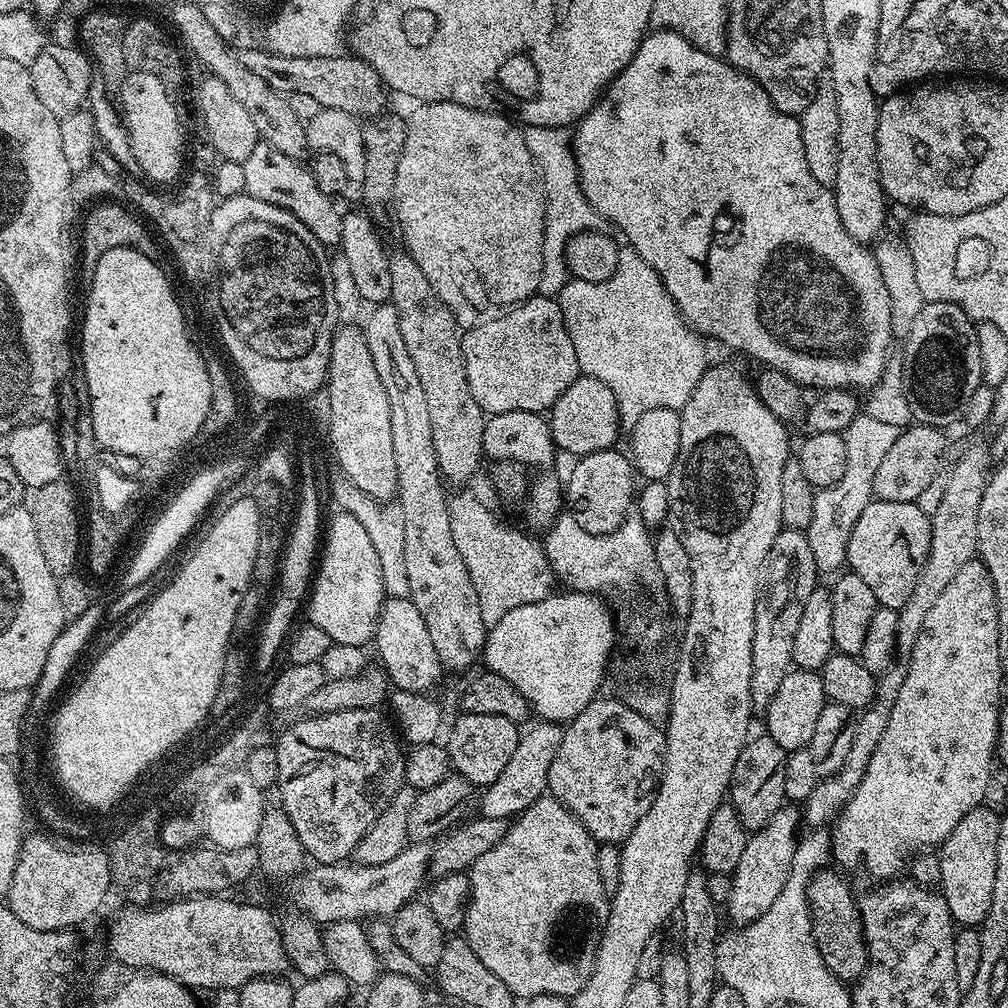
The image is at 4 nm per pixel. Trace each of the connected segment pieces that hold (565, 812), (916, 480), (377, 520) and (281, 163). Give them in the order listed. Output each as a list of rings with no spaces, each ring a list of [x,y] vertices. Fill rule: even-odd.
[[[545,794],[508,824],[508,833],[502,838],[502,842],[498,842],[498,846],[494,846],[494,850],[486,850],[486,854],[482,854],[482,858],[478,858],[478,862],[472,864],[470,879],[472,890],[464,914],[462,936],[468,941],[470,950],[474,950],[474,954],[478,954],[478,959],[495,976],[502,978],[502,982],[506,982],[513,997],[531,998],[538,994],[554,994],[565,998],[576,996],[582,990],[582,986],[586,986],[592,973],[596,947],[600,941],[600,929],[608,917],[610,903],[610,894],[602,886],[602,874],[598,874],[598,842],[589,834],[586,826],[582,826],[582,822],[578,822],[578,818],[569,808],[565,808],[562,802],[558,802],[550,794]]]
[[[913,423],[911,427],[905,427],[894,446],[891,446],[890,450],[883,455],[882,462],[879,463],[873,478],[872,495],[875,499],[886,502],[915,502],[922,494],[922,490],[926,490],[926,486],[930,486],[930,482],[938,478],[939,472],[936,471],[939,470],[940,459],[944,456],[945,433],[939,428],[931,428],[929,424]]]
[[[338,478],[333,484],[331,498],[336,508],[350,513],[352,517],[362,522],[362,528],[370,537],[370,542],[377,551],[379,565],[382,568],[382,582],[387,597],[402,598],[409,596],[409,583],[407,581],[406,557],[403,555],[403,515],[399,501],[391,500],[381,502],[359,490],[350,481]]]
[[[261,142],[250,150],[250,158],[246,158],[243,165],[246,170],[244,191],[247,195],[262,198],[262,202],[270,202],[274,206],[282,206],[282,210],[294,214],[294,218],[298,218],[298,222],[302,222],[302,226],[306,226],[306,230],[310,230],[310,234],[314,234],[314,238],[325,246],[339,245],[342,238],[341,209],[332,205],[333,197],[318,190],[318,182],[314,182],[311,171],[301,161]]]

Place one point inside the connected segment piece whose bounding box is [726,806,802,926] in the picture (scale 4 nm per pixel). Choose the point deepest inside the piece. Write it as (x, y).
(764, 867)

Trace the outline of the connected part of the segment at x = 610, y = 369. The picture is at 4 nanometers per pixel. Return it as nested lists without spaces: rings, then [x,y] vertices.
[[[630,246],[621,247],[618,266],[614,274],[606,278],[606,282],[569,279],[560,285],[558,303],[564,325],[570,334],[570,342],[574,342],[574,355],[578,357],[581,373],[590,378],[598,378],[598,382],[603,382],[610,394],[614,394],[614,402],[620,411],[620,422],[625,429],[633,428],[642,414],[646,414],[646,410],[679,410],[686,406],[686,402],[690,402],[694,386],[698,386],[702,374],[710,367],[708,352],[704,349],[706,340],[680,315],[666,286],[662,286],[662,278],[654,266],[642,258],[642,254]]]

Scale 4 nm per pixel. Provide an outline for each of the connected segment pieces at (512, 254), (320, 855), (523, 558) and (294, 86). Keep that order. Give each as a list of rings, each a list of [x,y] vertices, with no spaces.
[[[452,100],[446,102],[420,102],[415,105],[412,117],[406,120],[406,142],[402,146],[402,158],[398,158],[398,178],[394,178],[394,202],[396,203],[396,223],[399,235],[404,235],[403,247],[408,255],[418,262],[422,274],[434,286],[434,294],[442,298],[442,302],[451,310],[457,325],[472,326],[478,317],[468,301],[468,296],[460,292],[460,280],[452,273],[452,260],[465,260],[472,267],[472,272],[484,283],[488,296],[496,304],[515,306],[528,297],[537,295],[542,274],[542,242],[544,241],[544,185],[540,183],[540,173],[536,171],[536,163],[526,150],[526,138],[523,131],[507,115],[499,112],[483,112],[474,110],[470,106],[456,104]]]
[[[363,708],[362,710],[338,710],[334,714],[322,714],[321,716],[308,714],[303,717],[305,720],[294,721],[277,740],[274,740],[274,747],[278,754],[278,776],[275,787],[278,791],[280,790],[281,801],[279,800],[279,803],[282,805],[284,813],[290,818],[290,822],[294,822],[294,830],[298,830],[298,838],[302,842],[305,853],[311,859],[313,856],[316,864],[339,864],[347,861],[355,853],[358,842],[364,837],[366,830],[370,830],[370,826],[374,826],[378,814],[382,814],[382,810],[386,810],[386,806],[394,798],[394,794],[398,794],[398,790],[405,787],[405,753],[402,748],[400,752],[402,740],[397,729],[390,723],[389,717],[387,715],[384,717],[382,713],[383,711],[374,708]]]
[[[468,490],[457,491],[460,493],[449,499],[450,531],[466,570],[470,570],[474,590],[478,590],[482,622],[491,626],[517,606],[530,606],[530,602],[542,602],[542,598],[553,595],[552,584],[557,578],[539,539],[503,524],[474,493],[464,491]]]
[[[237,47],[235,54],[246,70],[254,70],[254,74],[260,75],[275,92],[281,92],[287,97],[290,94],[307,94],[315,98],[321,108],[346,110],[346,114],[357,118],[375,118],[385,111],[386,85],[374,66],[370,66],[362,57],[341,54],[326,58],[290,58],[286,54],[260,48]]]

